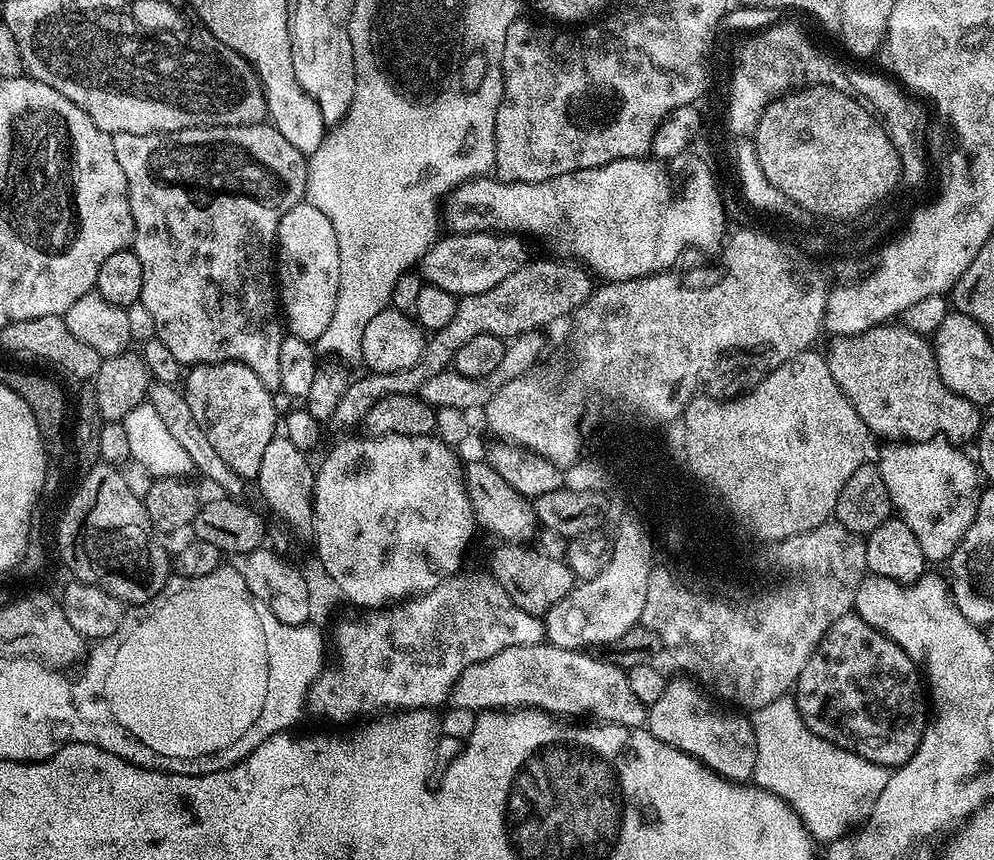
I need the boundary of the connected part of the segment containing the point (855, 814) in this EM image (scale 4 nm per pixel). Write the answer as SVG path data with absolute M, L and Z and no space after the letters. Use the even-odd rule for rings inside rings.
M785 694L778 699L755 709L750 716L756 740L755 782L757 787L781 797L795 810L809 833L815 839L829 842L841 839L852 827L867 820L880 794L885 790L891 769L874 764L862 758L856 752L846 751L828 739L814 734L797 712L795 699Z

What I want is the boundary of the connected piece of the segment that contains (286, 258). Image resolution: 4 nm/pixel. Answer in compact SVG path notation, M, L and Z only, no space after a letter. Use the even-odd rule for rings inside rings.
M307 202L295 204L280 219L275 247L278 249L278 304L287 331L314 342L326 334L326 326L330 326L338 302L340 255L334 226L330 226L330 218L326 218L318 206Z

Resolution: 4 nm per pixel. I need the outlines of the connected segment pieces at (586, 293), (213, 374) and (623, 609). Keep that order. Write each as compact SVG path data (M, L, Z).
M564 258L552 259L556 260L529 259L492 290L472 296L480 300L480 320L492 324L492 328L484 328L484 334L511 338L523 332L535 332L551 320L571 317L576 308L588 300L594 291L593 277L588 269Z
M197 364L187 369L182 391L186 402L190 402L190 410L194 410L194 418L200 420L210 446L218 446L218 458L234 474L242 478L256 477L262 466L262 454L278 432L273 393L258 382L258 374L244 364Z
M626 526L620 536L615 537L612 557L597 577L577 583L543 617L547 643L554 647L588 650L591 644L615 645L626 630L630 630L643 617L643 603L646 602L647 579L654 563L648 557L648 540L645 533Z

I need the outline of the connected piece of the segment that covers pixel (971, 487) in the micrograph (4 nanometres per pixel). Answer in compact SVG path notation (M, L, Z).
M943 438L920 444L896 442L885 448L888 449L878 459L878 467L895 515L914 530L925 561L947 561L974 522L978 468L973 457L959 452L955 443Z

